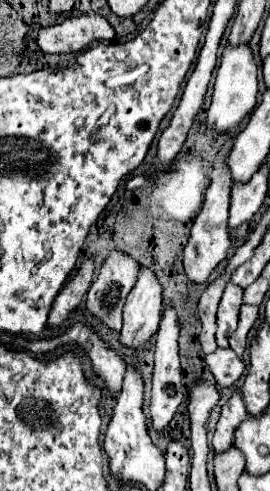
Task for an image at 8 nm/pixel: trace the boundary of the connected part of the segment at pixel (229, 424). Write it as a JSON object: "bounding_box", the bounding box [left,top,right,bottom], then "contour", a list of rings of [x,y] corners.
{"bounding_box":[213,392,247,452],"contour":[[[233,392],[233,396],[221,408],[221,414],[215,426],[215,434],[213,434],[215,452],[223,452],[233,444],[233,432],[245,420],[245,416],[247,416],[247,408],[243,404],[243,396],[241,392]]]}

